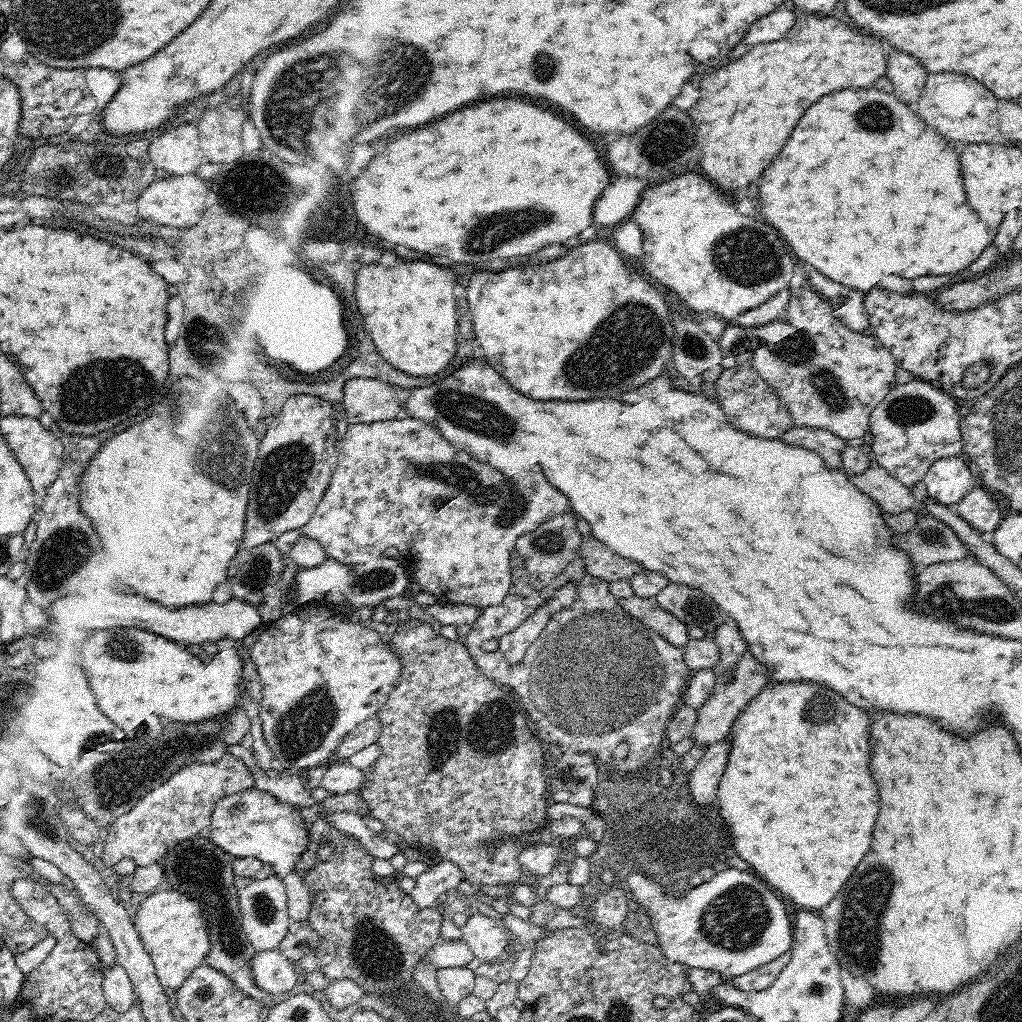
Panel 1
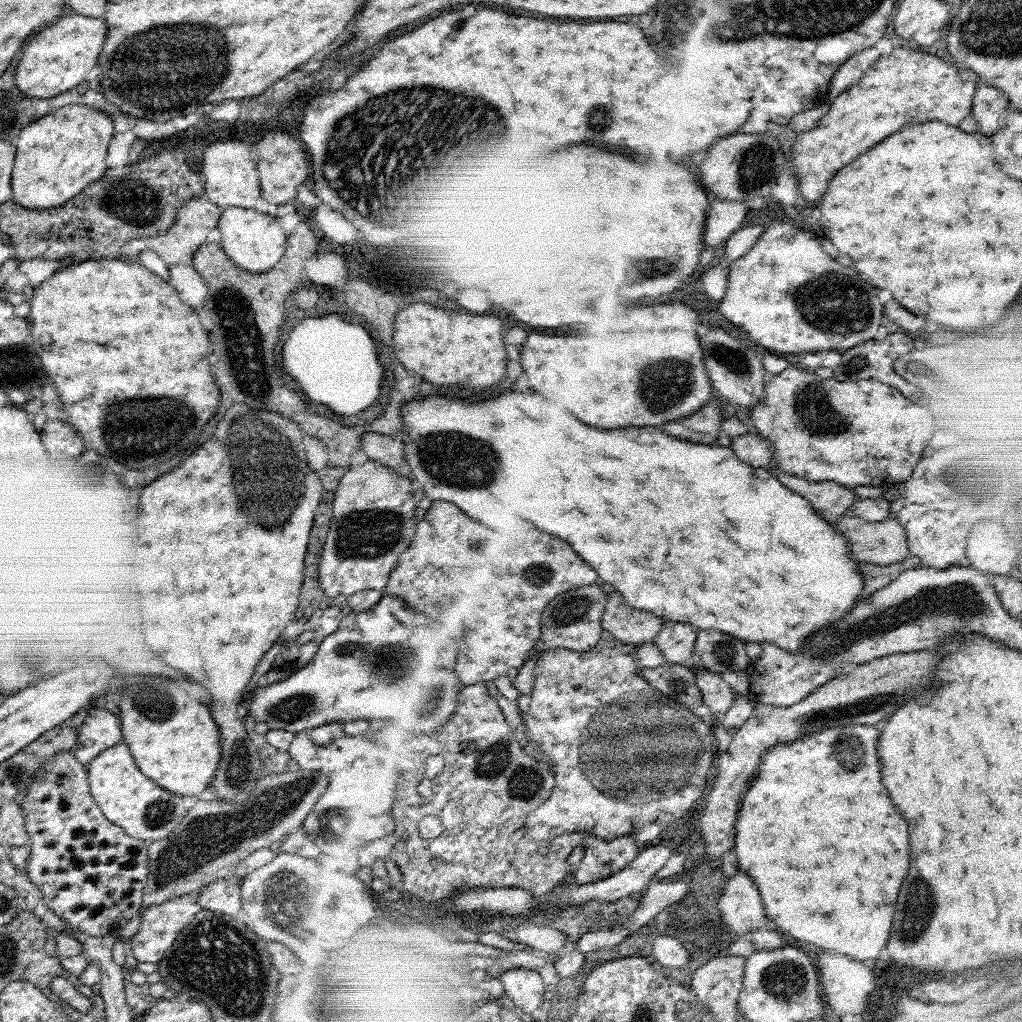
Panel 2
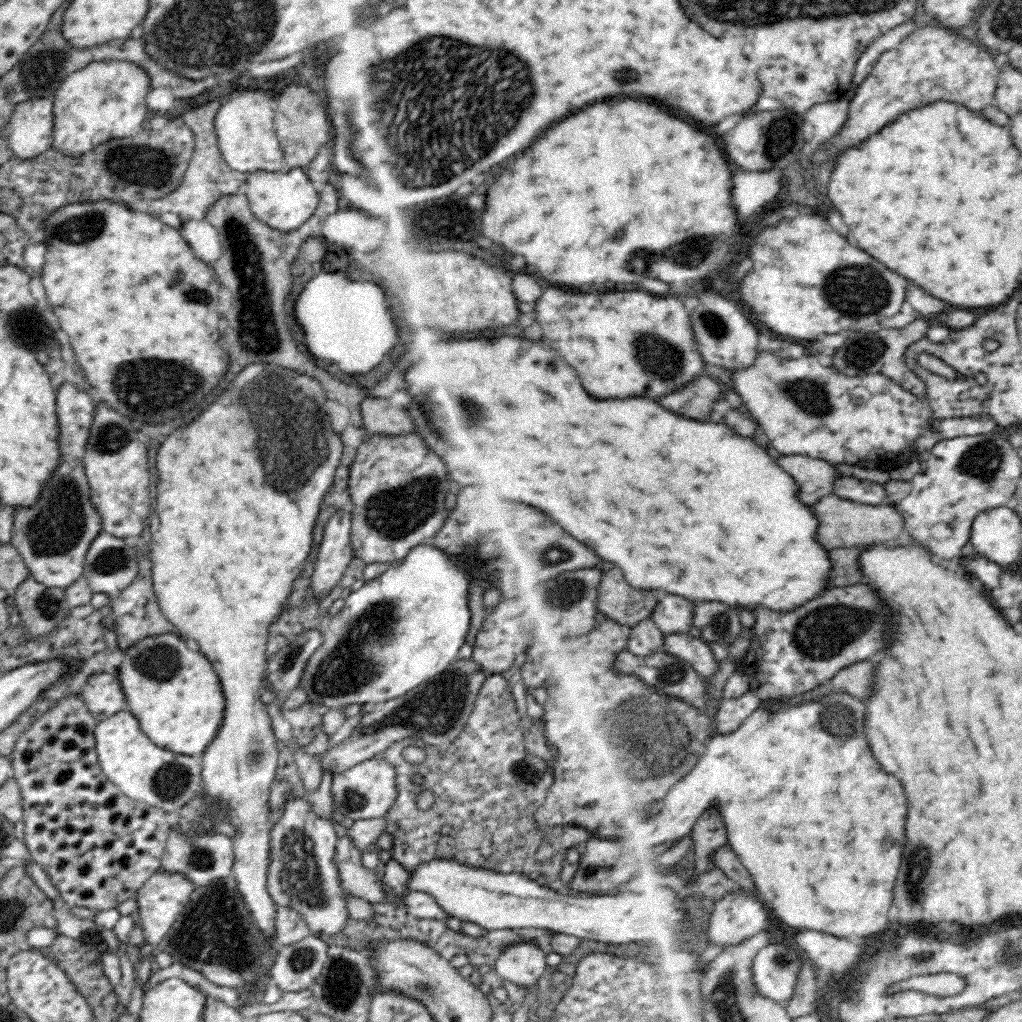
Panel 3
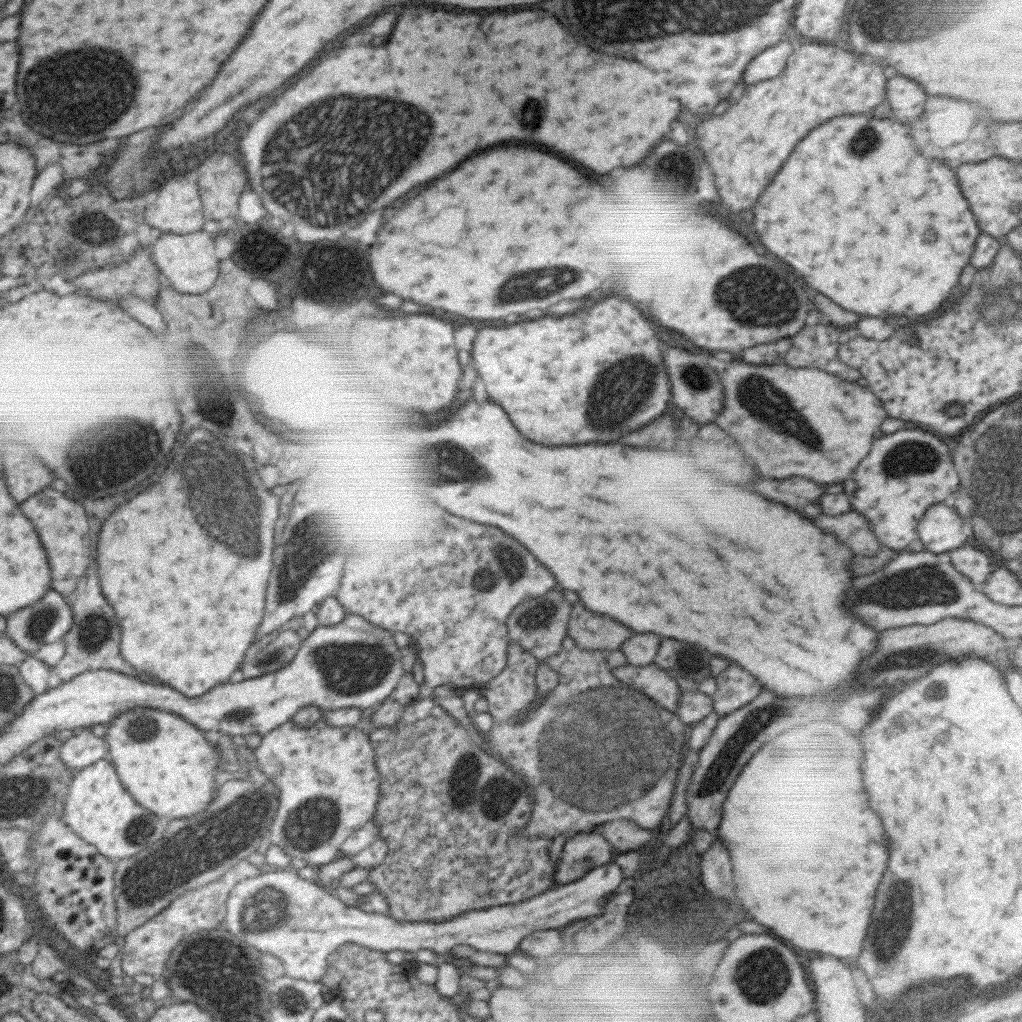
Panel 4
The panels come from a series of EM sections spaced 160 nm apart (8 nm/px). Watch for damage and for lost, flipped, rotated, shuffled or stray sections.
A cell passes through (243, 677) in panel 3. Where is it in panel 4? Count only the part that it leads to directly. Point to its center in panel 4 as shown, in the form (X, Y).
(186, 565)

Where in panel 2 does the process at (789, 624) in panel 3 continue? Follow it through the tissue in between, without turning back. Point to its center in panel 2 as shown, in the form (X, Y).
(913, 614)

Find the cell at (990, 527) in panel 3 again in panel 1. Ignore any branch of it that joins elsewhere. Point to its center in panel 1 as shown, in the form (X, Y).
(948, 480)

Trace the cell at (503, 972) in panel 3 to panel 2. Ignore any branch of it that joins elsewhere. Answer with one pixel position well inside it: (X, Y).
(525, 987)

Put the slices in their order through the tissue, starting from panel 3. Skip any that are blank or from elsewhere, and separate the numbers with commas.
3, 2, 4, 1

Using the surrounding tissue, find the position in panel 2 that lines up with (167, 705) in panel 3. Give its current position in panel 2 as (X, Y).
(147, 734)

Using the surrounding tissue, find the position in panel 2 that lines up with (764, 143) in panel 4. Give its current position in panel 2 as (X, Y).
(843, 153)

